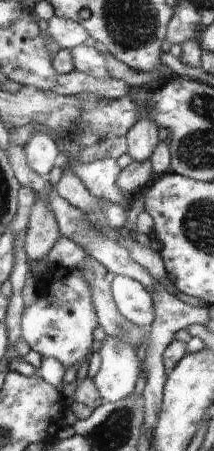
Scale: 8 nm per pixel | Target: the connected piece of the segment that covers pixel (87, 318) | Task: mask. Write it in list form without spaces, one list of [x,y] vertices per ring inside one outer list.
[[[55,266],[49,271],[48,289],[37,293],[38,298],[32,306],[25,306],[22,312],[20,330],[22,338],[43,358],[54,358],[62,363],[65,370],[78,370],[82,360],[90,354],[92,332],[96,324],[97,309],[94,306],[90,285],[82,278],[80,269],[67,269]]]

